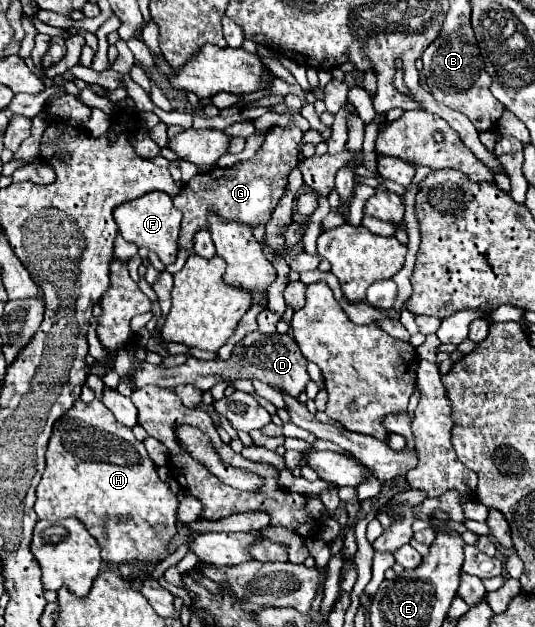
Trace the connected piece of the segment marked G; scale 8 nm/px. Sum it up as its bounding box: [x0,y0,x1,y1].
[173,126,303,254]

